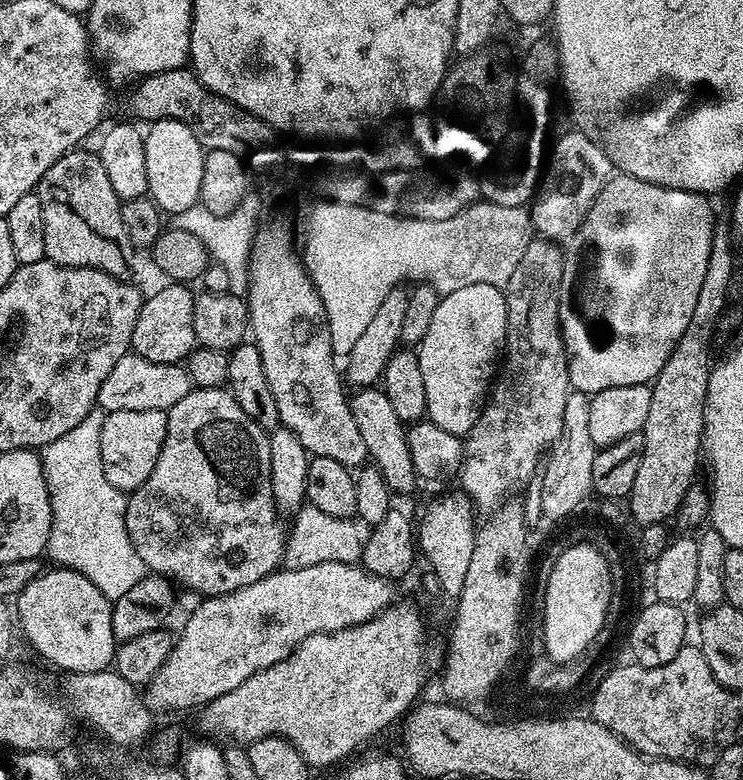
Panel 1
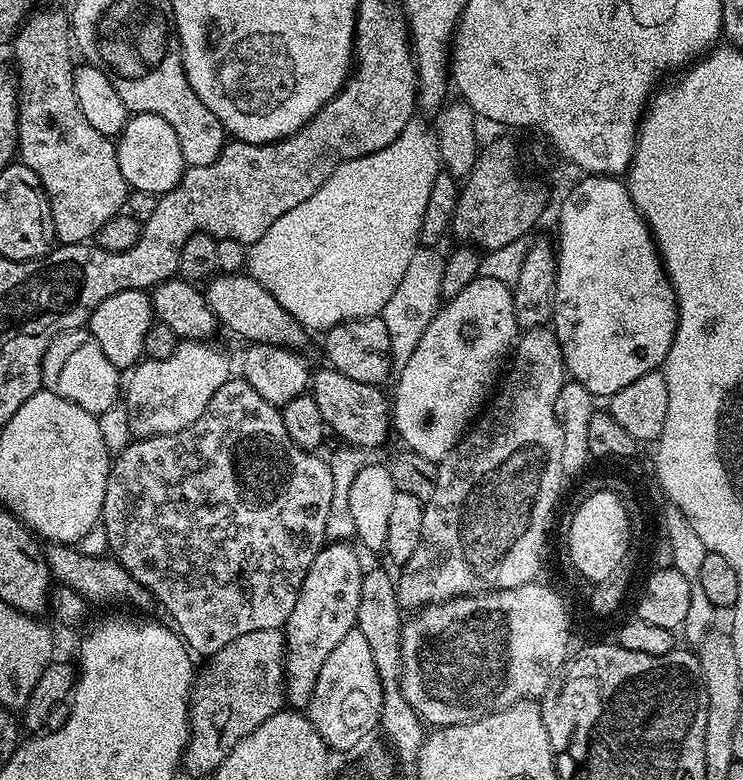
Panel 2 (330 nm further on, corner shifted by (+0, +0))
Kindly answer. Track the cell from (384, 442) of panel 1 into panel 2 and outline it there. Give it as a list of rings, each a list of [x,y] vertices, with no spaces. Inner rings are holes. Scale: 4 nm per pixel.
[[[217,274],[207,281],[206,295],[217,321],[247,342],[279,344],[282,348],[300,350],[308,340],[309,333],[304,325],[299,324],[250,274]]]

